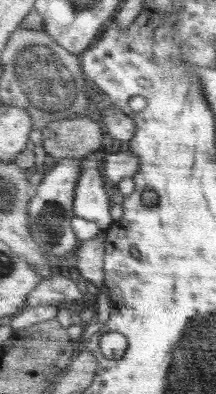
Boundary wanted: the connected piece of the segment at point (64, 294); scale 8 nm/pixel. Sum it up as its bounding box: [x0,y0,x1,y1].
[27,272,84,307]

